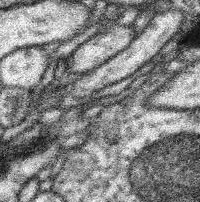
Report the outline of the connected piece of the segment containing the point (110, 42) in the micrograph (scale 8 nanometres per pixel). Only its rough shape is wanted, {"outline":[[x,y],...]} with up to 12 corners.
{"outline":[[113,23],[66,58],[83,75],[126,50],[132,26]]}

